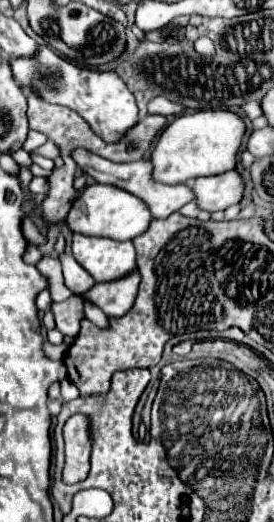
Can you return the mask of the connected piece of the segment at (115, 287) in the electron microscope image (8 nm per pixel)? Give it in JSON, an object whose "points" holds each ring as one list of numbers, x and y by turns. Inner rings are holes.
{"points":[[134,269,132,273,124,275,124,279,120,277,114,281,96,283,88,293,82,295,82,299,90,299,98,307,102,307,102,311,108,317,122,317,132,309,138,285,140,285,140,273]]}

